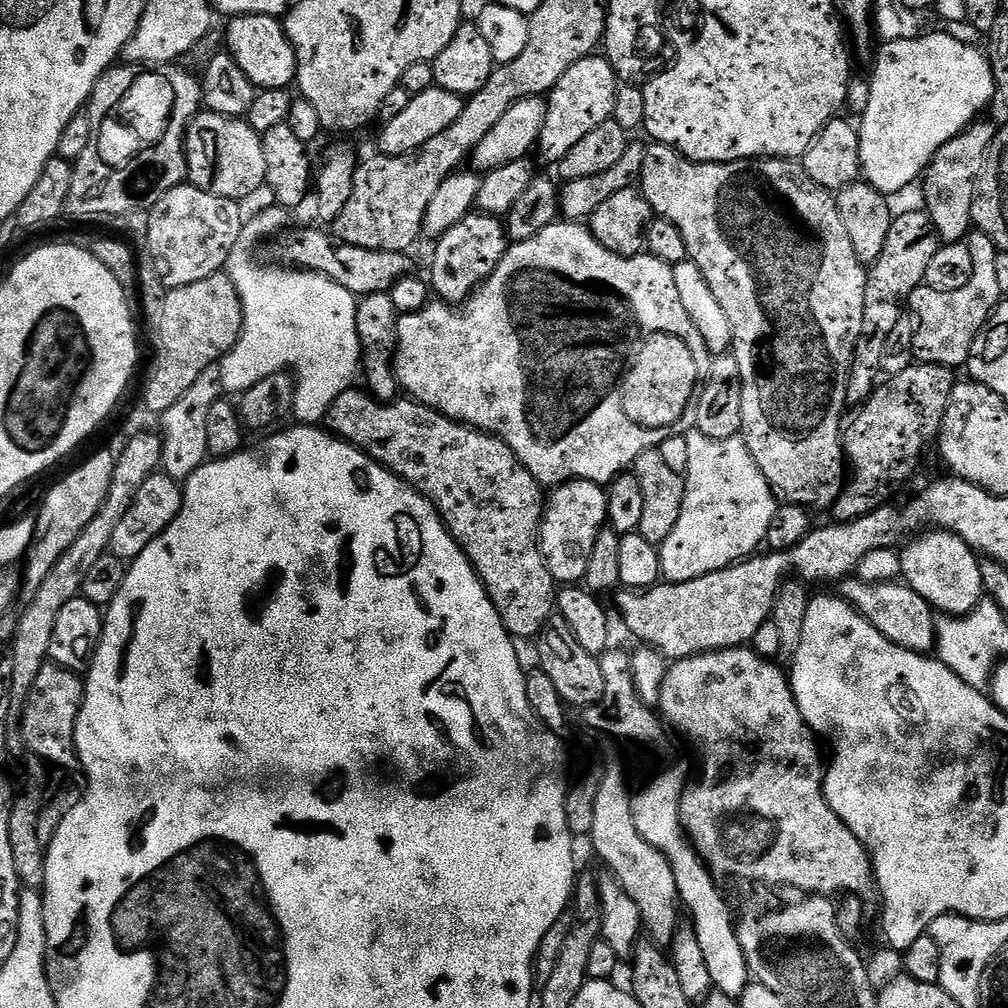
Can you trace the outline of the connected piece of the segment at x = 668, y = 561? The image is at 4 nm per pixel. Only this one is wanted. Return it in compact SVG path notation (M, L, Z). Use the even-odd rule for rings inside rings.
M694 431L687 433L690 446L690 466L684 482L684 501L682 514L678 514L678 526L674 526L670 538L658 545L660 550L660 575L669 584L690 582L706 574L714 574L732 564L751 557L759 544L768 539L770 521L774 519L778 507L775 492L767 478L758 470L746 442L740 436L715 440L706 434Z

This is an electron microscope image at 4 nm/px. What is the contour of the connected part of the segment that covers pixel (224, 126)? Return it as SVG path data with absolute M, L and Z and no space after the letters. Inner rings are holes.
M207 110L197 112L193 120L188 123L188 133L184 136L184 158L188 163L187 183L192 184L198 190L206 190L206 194L218 194L218 198L230 198L237 202L244 202L247 196L254 195L259 188L263 189L266 184L266 154L262 154L262 142L260 141L260 137L261 133L253 130L253 128L249 126L247 119L223 116L217 112L209 112Z

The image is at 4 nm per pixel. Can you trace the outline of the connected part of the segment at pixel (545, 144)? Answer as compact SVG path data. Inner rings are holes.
M593 54L574 62L552 91L548 93L548 109L546 110L546 126L542 126L538 153L546 163L559 165L566 153L590 130L602 126L602 122L612 119L614 114L614 98L618 81L616 72L603 54Z

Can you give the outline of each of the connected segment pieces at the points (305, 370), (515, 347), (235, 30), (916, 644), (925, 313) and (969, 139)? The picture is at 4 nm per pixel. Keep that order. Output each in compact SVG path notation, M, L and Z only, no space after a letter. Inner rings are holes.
M279 206L271 207L245 223L238 242L234 242L234 250L230 250L226 271L242 302L244 329L240 331L240 337L232 351L228 352L218 365L220 384L228 392L243 394L258 382L262 382L262 378L270 378L270 374L289 372L296 382L292 416L300 419L297 421L301 425L316 426L327 421L334 398L338 398L338 394L342 394L347 388L353 387L355 380L352 379L356 372L358 376L362 368L361 345L355 321L358 298L350 290L346 290L346 286L338 286L338 282L317 272L306 272L295 266L267 268L256 261L256 247L267 236L274 235L279 228L289 227L289 213Z
M557 222L546 226L546 230L542 230L542 234L534 238L515 241L502 258L502 262L498 262L494 274L490 274L490 278L473 292L472 297L464 301L462 310L457 310L453 305L443 302L430 302L422 310L403 313L397 322L398 341L394 367L399 387L411 399L438 410L451 420L459 420L460 423L478 428L482 432L491 432L502 442L506 442L506 446L514 450L522 466L526 466L526 470L534 474L534 478L541 486L549 486L548 484L559 486L568 483L569 480L589 480L607 486L615 476L627 473L642 453L651 448L659 448L670 435L667 428L642 428L632 422L623 410L621 392L621 383L636 358L638 345L645 338L660 333L677 336L688 344L694 356L698 376L708 377L714 357L710 350L706 350L706 342L702 342L702 334L698 334L690 314L686 314L686 309L682 306L682 298L678 298L678 286L674 286L672 265L650 254L619 256L606 250L606 246L602 246L598 238L594 238L592 229L587 223Z
M233 16L227 21L226 52L238 62L242 74L250 78L252 85L258 90L293 87L296 79L296 48L284 33L284 25L277 17Z
M845 578L839 581L838 592L872 623L874 630L878 630L890 642L921 654L931 653L935 649L937 613L907 583L867 584L858 578Z
M974 236L967 241L970 258L974 258L974 278L970 278L962 290L934 290L922 286L914 290L908 300L908 308L916 321L914 354L919 363L937 364L953 370L963 369L968 363L974 342L988 325L996 307L1002 303L996 247L989 242L987 236Z
M982 122L969 125L964 132L957 134L952 141L946 142L938 150L923 174L926 211L930 214L944 244L961 243L969 235L968 228L973 227L972 207L976 201L976 190L997 131L997 125Z

